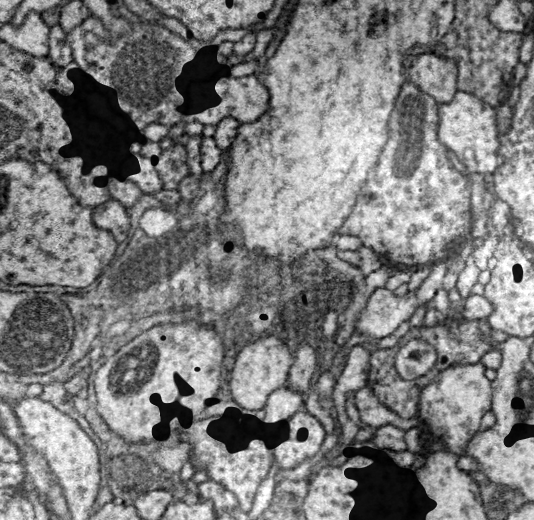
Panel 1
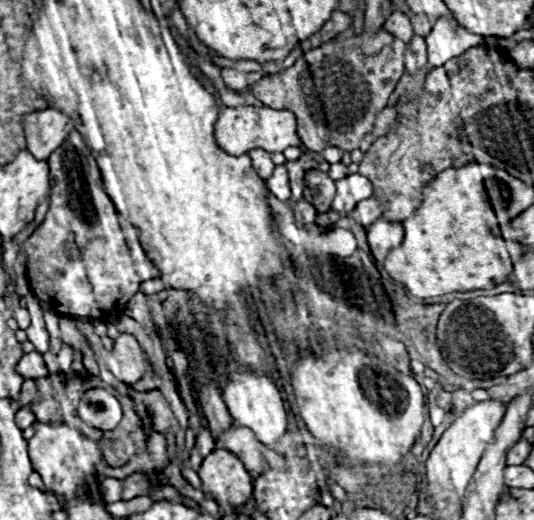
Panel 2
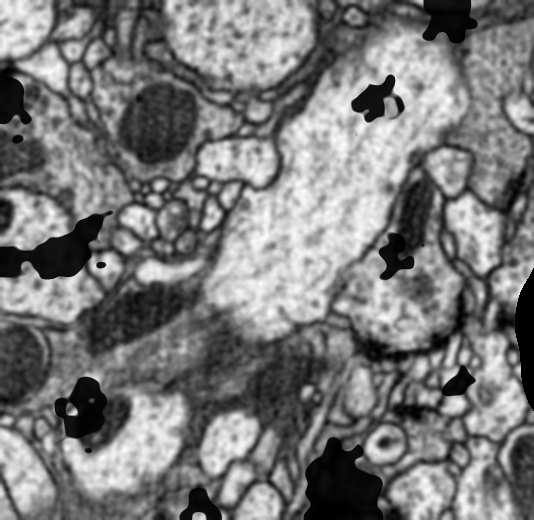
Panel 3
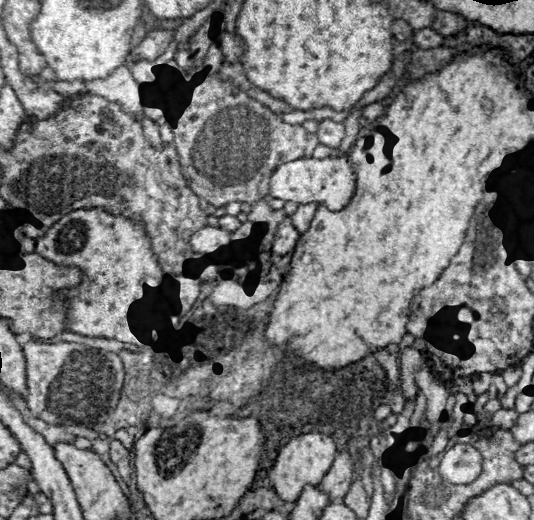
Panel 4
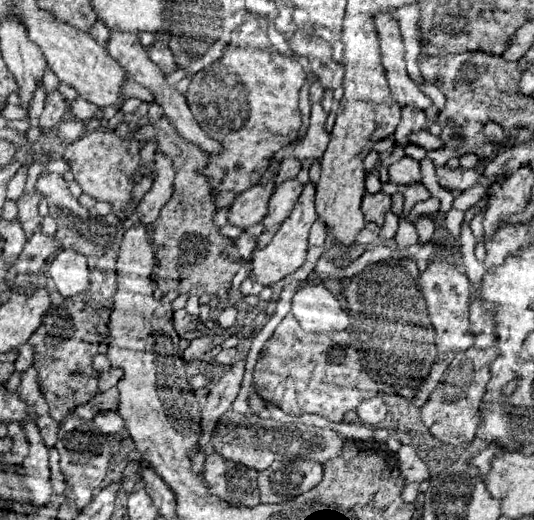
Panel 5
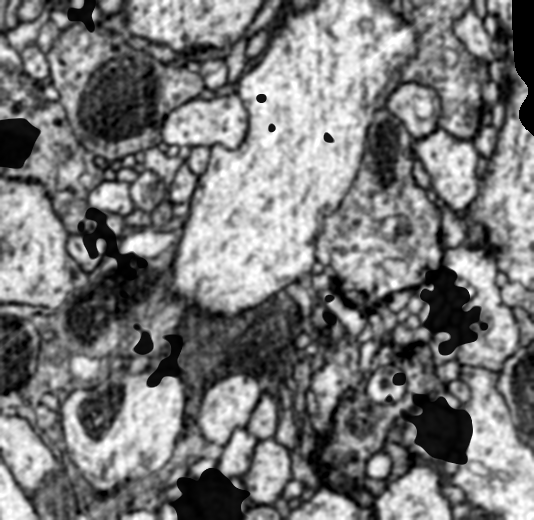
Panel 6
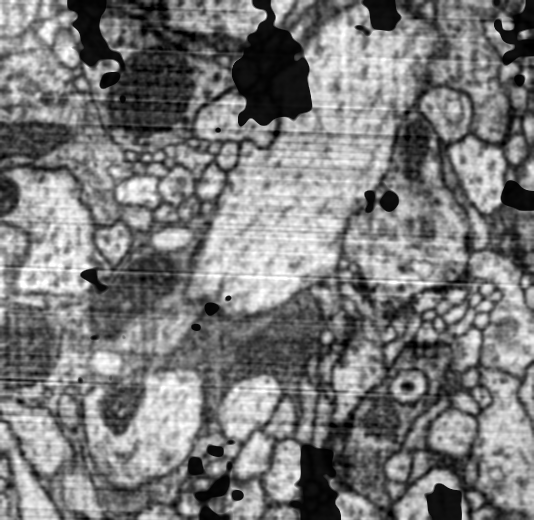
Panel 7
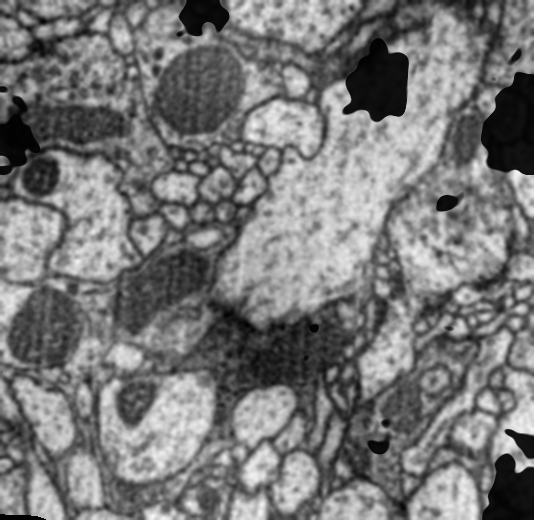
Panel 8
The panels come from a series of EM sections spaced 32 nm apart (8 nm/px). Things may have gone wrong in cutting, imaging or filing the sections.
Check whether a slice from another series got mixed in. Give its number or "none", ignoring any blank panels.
5

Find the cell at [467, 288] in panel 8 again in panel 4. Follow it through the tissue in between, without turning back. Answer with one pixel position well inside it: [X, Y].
[482, 383]

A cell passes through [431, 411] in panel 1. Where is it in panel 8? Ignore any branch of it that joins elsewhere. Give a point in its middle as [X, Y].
[472, 432]

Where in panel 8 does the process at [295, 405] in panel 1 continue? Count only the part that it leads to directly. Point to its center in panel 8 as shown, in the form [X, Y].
[262, 469]

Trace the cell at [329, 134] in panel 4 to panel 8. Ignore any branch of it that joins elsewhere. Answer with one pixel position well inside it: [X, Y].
[297, 82]

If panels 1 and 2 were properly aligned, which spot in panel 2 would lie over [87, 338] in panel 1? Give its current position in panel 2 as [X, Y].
[423, 351]

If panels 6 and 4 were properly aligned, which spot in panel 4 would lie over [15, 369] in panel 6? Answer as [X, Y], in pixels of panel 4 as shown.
[95, 401]

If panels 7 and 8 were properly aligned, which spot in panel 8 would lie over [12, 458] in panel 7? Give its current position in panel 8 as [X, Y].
[23, 439]

